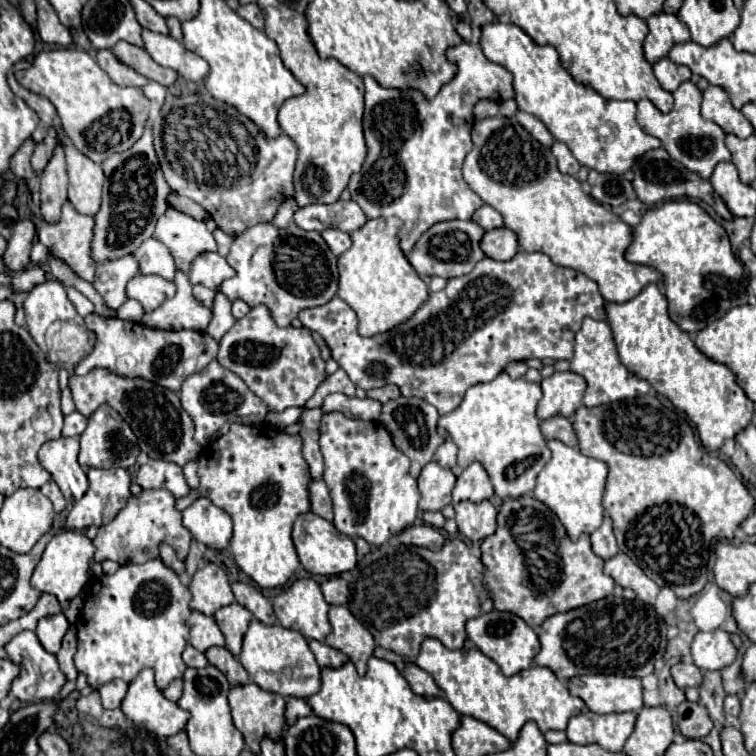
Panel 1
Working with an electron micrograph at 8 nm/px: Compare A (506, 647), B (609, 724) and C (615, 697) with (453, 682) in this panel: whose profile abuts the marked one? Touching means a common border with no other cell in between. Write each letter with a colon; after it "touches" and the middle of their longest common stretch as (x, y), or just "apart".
A: touches (498, 665)
B: touches (572, 717)
C: touches (575, 695)

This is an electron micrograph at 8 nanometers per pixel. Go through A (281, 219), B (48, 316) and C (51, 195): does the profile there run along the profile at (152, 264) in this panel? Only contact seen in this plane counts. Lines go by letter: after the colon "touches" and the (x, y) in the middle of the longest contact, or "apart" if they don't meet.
A: apart
B: apart
C: apart

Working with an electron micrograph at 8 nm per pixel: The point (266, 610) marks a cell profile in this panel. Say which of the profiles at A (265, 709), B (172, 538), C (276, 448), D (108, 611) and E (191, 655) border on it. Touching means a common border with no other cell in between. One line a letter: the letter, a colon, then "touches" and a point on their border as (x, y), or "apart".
A: apart
B: apart
C: touches (255, 584)
D: apart
E: apart

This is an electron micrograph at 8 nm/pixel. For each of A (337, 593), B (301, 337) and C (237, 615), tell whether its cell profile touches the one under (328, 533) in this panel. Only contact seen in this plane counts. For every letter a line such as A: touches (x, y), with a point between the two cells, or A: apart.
A: touches (330, 576)
B: apart
C: apart

